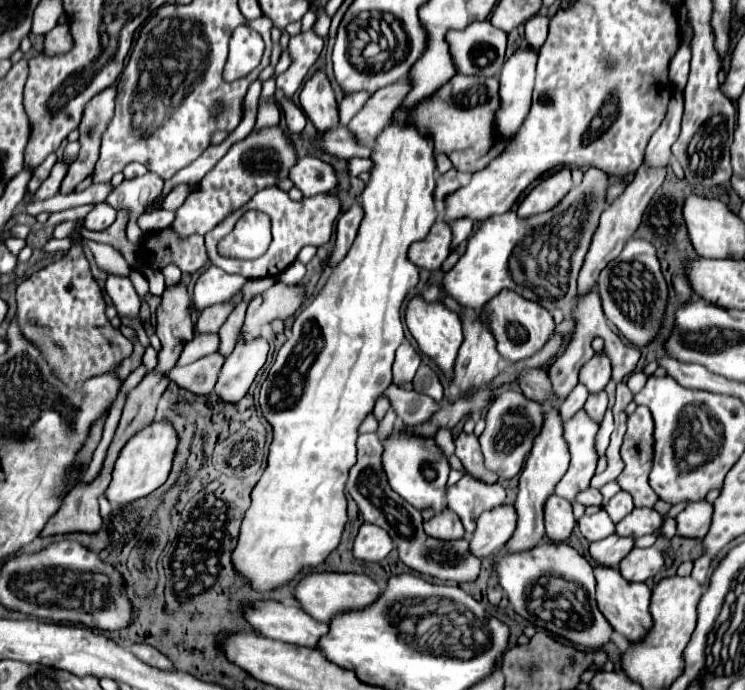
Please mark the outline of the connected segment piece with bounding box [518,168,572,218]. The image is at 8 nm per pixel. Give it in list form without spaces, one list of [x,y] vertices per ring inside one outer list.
[[[562,168],[546,178],[540,180],[540,184],[536,184],[528,196],[518,204],[518,214],[522,218],[538,214],[538,212],[546,212],[550,208],[554,208],[572,188],[572,178],[570,178],[570,168]]]

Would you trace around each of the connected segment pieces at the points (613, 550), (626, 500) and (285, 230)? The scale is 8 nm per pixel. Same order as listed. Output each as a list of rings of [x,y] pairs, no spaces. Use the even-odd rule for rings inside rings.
[[[612,534],[604,540],[598,540],[598,542],[590,544],[590,558],[598,566],[614,568],[632,550],[632,546],[634,546],[632,538],[620,538],[616,534]]]
[[[618,492],[606,506],[606,512],[608,516],[612,518],[614,524],[618,524],[626,514],[630,514],[634,510],[634,504],[632,504],[632,496],[626,494],[626,492]]]
[[[270,186],[270,188],[264,188],[260,192],[256,192],[244,208],[240,210],[234,210],[228,218],[224,218],[224,222],[220,222],[220,226],[216,226],[214,230],[210,230],[204,238],[206,238],[206,250],[208,250],[208,258],[212,260],[214,266],[222,268],[224,272],[228,274],[240,274],[248,280],[256,280],[256,278],[274,278],[278,274],[282,274],[298,256],[300,248],[302,246],[322,246],[330,240],[332,236],[332,228],[334,228],[334,222],[336,218],[340,216],[342,212],[342,204],[340,204],[340,198],[338,196],[332,196],[332,194],[320,194],[320,196],[312,196],[312,198],[302,198],[300,202],[294,202],[288,198],[286,192],[278,190],[276,186]],[[246,210],[262,210],[270,216],[272,220],[272,244],[268,248],[268,252],[256,260],[240,260],[240,258],[224,258],[218,254],[216,250],[216,244],[228,234],[232,232],[234,224],[238,222],[238,218],[246,212]]]

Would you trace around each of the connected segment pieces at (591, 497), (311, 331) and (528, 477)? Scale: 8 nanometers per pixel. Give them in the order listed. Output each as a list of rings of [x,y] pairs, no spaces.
[[[588,488],[588,490],[582,490],[582,494],[576,494],[576,502],[584,504],[584,506],[590,506],[590,504],[600,506],[602,504],[602,494],[594,488]]]
[[[392,120],[382,132],[380,136],[374,140],[372,146],[372,168],[370,168],[370,180],[362,190],[362,208],[364,208],[364,220],[360,224],[358,236],[350,248],[350,252],[346,254],[346,258],[338,264],[338,268],[332,272],[330,280],[326,282],[326,286],[322,288],[322,292],[310,302],[310,306],[306,306],[294,320],[292,330],[288,340],[284,342],[284,346],[280,348],[268,378],[264,380],[262,388],[260,388],[260,408],[264,418],[268,420],[268,424],[272,426],[274,438],[270,444],[270,452],[268,452],[268,466],[262,474],[262,478],[258,480],[258,484],[252,488],[250,498],[252,504],[244,514],[242,520],[242,528],[240,528],[240,536],[238,536],[238,544],[232,552],[232,566],[236,570],[236,576],[240,576],[240,580],[250,586],[250,590],[254,592],[270,592],[270,590],[278,590],[288,586],[298,574],[302,574],[306,568],[314,570],[316,566],[320,566],[340,544],[342,540],[342,532],[348,524],[348,500],[346,500],[346,480],[348,480],[348,472],[356,462],[356,428],[362,424],[362,420],[370,414],[370,410],[374,408],[376,398],[392,384],[392,362],[394,362],[394,352],[396,348],[402,344],[404,340],[404,328],[402,328],[402,302],[406,298],[406,294],[418,284],[418,268],[406,258],[406,252],[410,248],[412,242],[426,238],[426,234],[430,232],[430,226],[436,222],[436,208],[434,208],[434,188],[436,188],[436,154],[434,154],[434,142],[432,136],[422,134],[412,122],[398,122]]]
[[[558,406],[550,408],[544,412],[544,430],[540,430],[540,434],[534,440],[534,446],[524,462],[524,468],[520,472],[520,484],[518,484],[518,498],[516,498],[516,514],[518,514],[518,526],[514,536],[510,538],[510,542],[506,544],[504,552],[512,550],[528,550],[532,546],[536,546],[542,536],[544,536],[544,502],[546,498],[554,492],[554,486],[558,484],[558,480],[564,476],[564,472],[568,470],[568,462],[570,462],[570,454],[568,454],[568,444],[564,442],[564,422],[560,418]]]

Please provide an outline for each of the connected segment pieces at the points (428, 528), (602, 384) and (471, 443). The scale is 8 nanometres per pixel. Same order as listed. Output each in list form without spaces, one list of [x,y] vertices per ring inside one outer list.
[[[444,510],[444,512],[436,514],[432,520],[424,522],[424,532],[428,536],[440,538],[440,540],[460,540],[460,538],[464,538],[464,526],[452,510]]]
[[[594,338],[594,356],[580,370],[580,382],[588,388],[588,392],[600,392],[606,388],[612,376],[612,364],[608,362],[608,354],[604,350],[604,340]]]
[[[466,432],[458,434],[456,456],[460,458],[460,462],[464,464],[464,468],[468,470],[468,474],[472,478],[480,478],[486,484],[494,484],[498,480],[496,474],[492,474],[484,468],[484,458],[482,458],[482,452],[480,452],[480,444],[478,444],[478,438],[474,434],[466,434]]]

